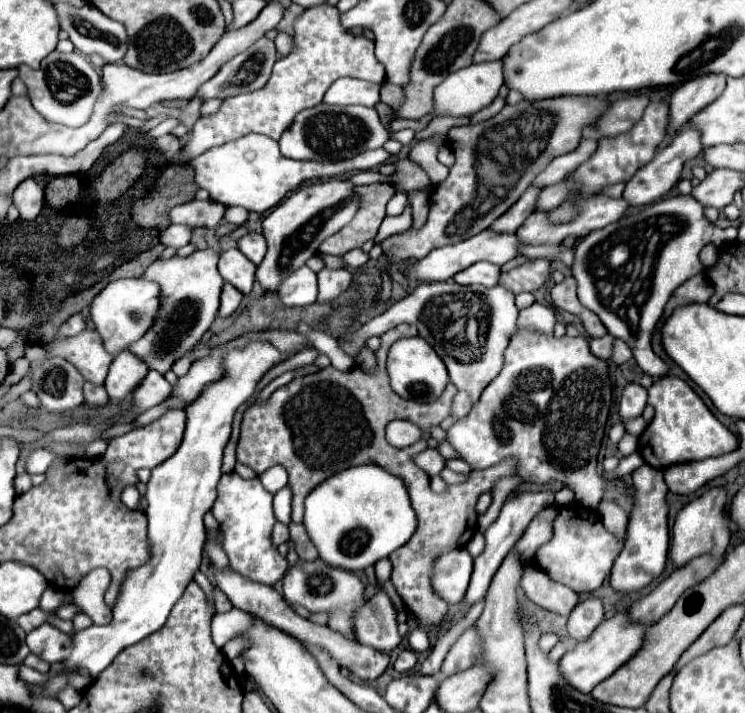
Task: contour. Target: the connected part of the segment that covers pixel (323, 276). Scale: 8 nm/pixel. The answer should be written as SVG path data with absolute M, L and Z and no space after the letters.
M342 268L342 270L320 270L318 272L318 304L326 304L336 300L342 292L348 290L352 282L352 274Z

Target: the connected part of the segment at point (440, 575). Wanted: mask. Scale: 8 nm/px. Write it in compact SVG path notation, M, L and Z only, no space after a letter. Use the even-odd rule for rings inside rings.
M454 548L434 558L432 588L448 604L460 604L466 596L470 576L474 570L474 558L466 548Z

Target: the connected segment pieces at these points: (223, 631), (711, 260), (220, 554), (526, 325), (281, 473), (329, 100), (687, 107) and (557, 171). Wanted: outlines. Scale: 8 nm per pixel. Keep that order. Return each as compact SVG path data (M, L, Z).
M232 608L226 614L214 614L212 618L212 640L218 648L222 648L226 644L226 640L230 640L234 634L248 630L256 620L252 616L246 616L244 610Z
M712 244L704 246L704 248L702 248L702 252L700 252L700 262L702 262L704 270L708 270L710 266L714 266L714 264L716 264L716 260L718 260L718 248L714 248Z
M210 538L206 539L204 551L208 554L210 560L213 561L217 568L223 569L229 567L229 559L226 553L216 542L210 540Z
M532 304L520 310L516 330L538 330L538 334L552 334L556 324L556 316L548 306Z
M272 466L272 468L268 468L266 472L260 474L260 482L262 482L262 486L266 486L268 492L276 494L280 488L286 486L288 474L286 474L286 470L282 466Z
M338 78L324 94L322 102L336 106L350 106L350 104L374 106L380 100L378 92L380 92L380 84L372 84L356 78Z
M706 74L694 80L684 82L670 100L670 126L668 134L674 134L682 124L690 120L698 110L708 106L708 102L716 100L726 86L724 74Z
M582 140L580 146L578 146L574 152L556 156L556 158L546 166L546 170L542 170L542 172L534 178L532 186L544 188L544 186L558 184L562 178L566 178L566 174L570 174L574 168L578 168L578 166L594 152L594 146L596 146L596 140Z

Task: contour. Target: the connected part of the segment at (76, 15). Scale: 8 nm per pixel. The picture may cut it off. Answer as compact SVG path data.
M54 4L54 6L56 6L58 16L60 16L60 28L68 32L76 50L80 50L86 56L98 54L106 62L120 62L126 56L128 34L120 22L104 16L100 10L96 10L94 6L88 6L88 4L84 4L82 8L76 8L72 4Z

